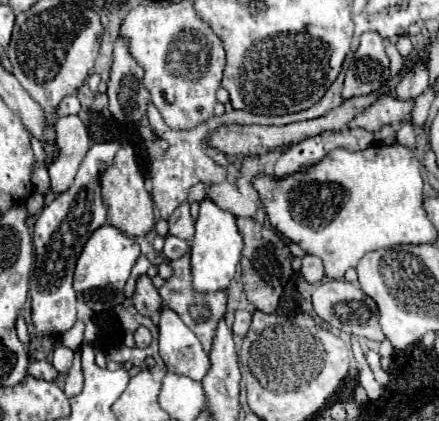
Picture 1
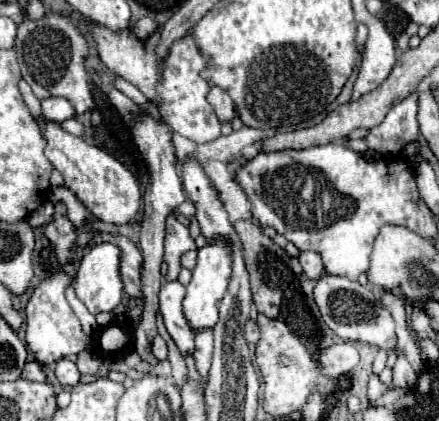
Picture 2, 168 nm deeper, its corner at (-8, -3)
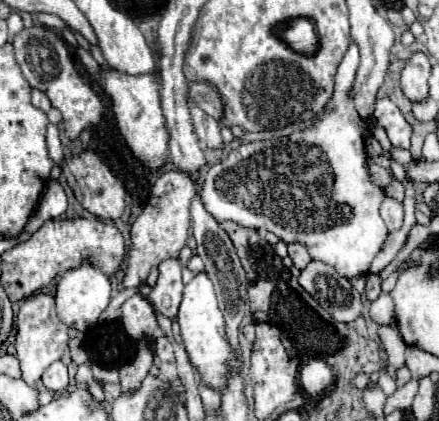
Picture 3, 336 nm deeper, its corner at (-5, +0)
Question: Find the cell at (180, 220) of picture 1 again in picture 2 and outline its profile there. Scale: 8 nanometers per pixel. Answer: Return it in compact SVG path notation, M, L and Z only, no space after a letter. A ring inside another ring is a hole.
M170 214L166 220L166 238L164 238L164 262L168 264L166 280L178 278L178 274L182 270L182 264L180 264L182 254L186 254L188 250L194 250L194 248L196 248L196 244L190 238L188 228L182 222L178 222L174 214Z

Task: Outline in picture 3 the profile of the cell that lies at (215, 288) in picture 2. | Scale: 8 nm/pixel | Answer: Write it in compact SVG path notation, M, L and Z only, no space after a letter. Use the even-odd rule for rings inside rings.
M205 271L197 273L191 283L185 285L177 321L181 325L181 335L189 353L189 361L193 363L193 367L197 367L201 379L219 391L227 381L227 361L233 357L233 351L225 339L225 321L217 307L213 281L209 281L209 275Z

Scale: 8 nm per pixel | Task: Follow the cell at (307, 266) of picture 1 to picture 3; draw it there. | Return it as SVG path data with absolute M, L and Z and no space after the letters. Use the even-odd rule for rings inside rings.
M291 243L291 245L287 245L287 249L289 249L289 257L293 259L293 265L297 269L305 269L305 265L309 265L311 257L301 243Z

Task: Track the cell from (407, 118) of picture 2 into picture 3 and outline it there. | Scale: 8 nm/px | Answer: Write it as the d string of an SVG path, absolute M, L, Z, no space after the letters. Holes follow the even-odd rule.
M379 99L379 109L389 109L389 141L393 147L409 149L411 141L411 125L405 121L403 113L391 99Z

